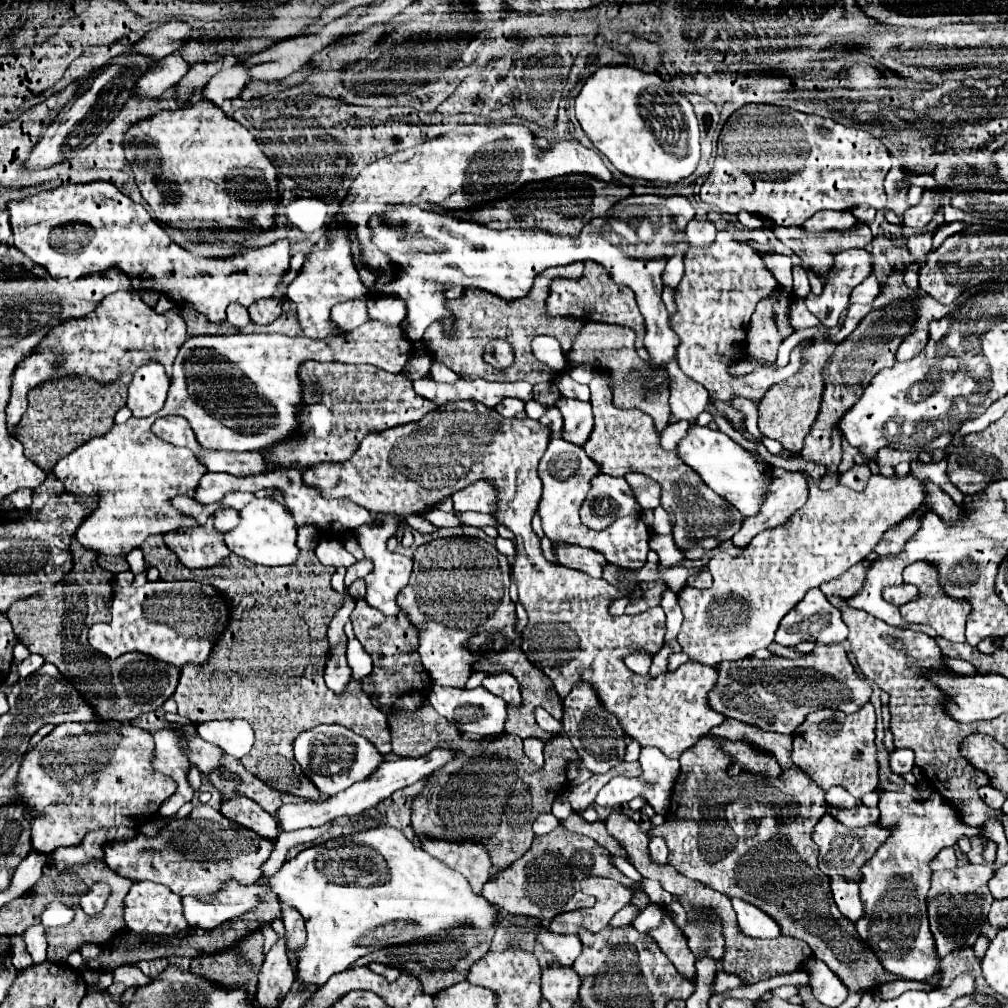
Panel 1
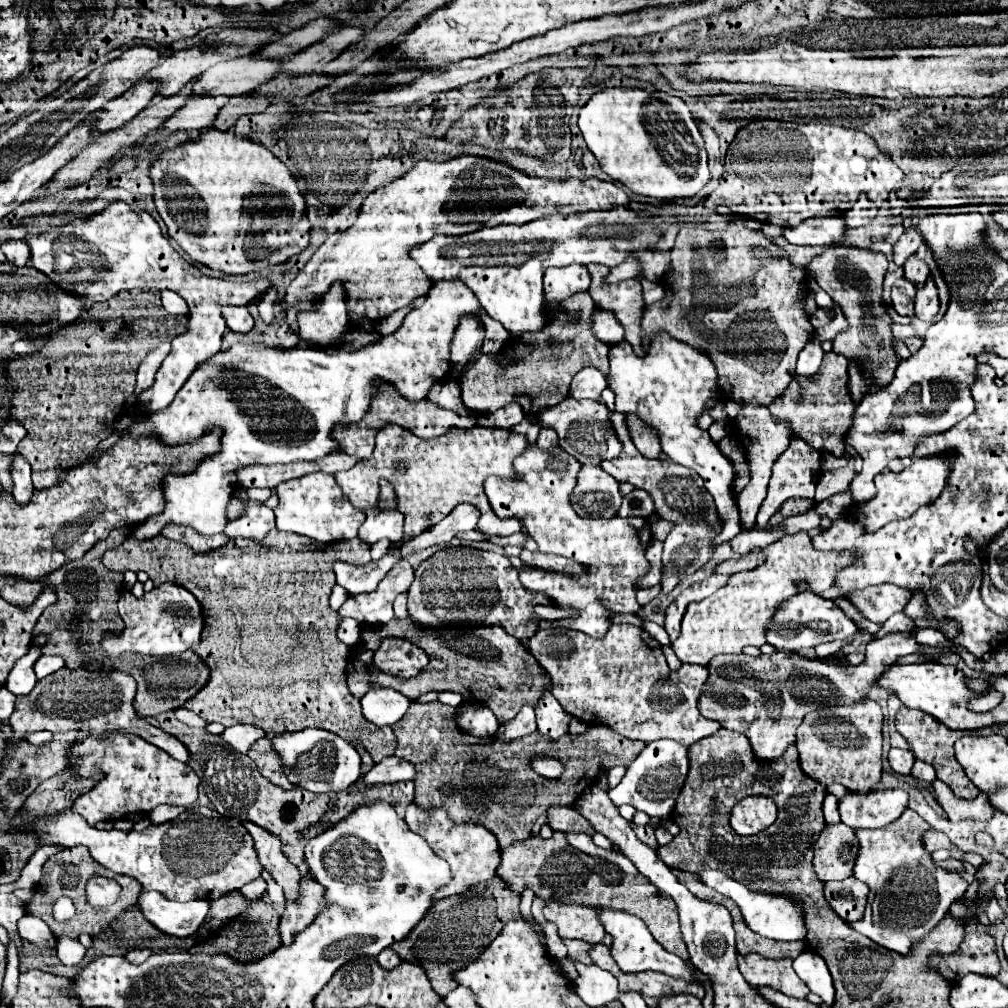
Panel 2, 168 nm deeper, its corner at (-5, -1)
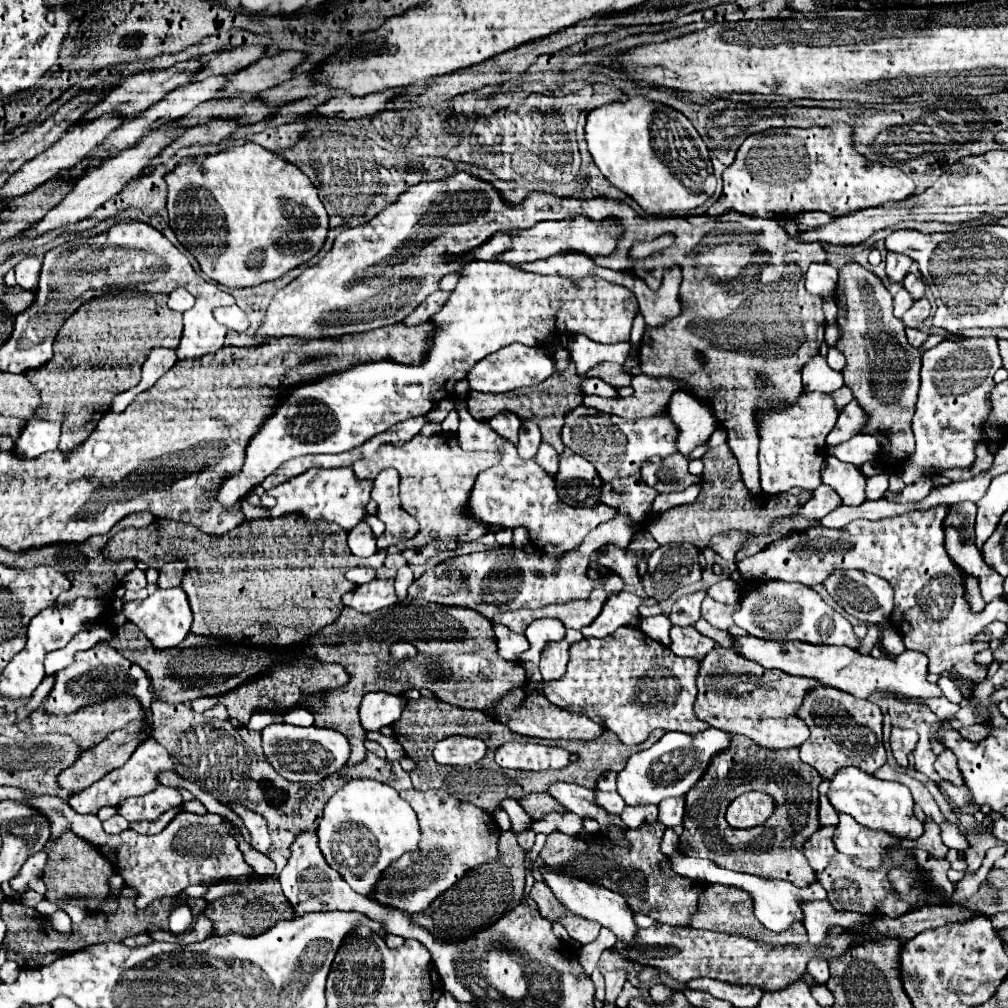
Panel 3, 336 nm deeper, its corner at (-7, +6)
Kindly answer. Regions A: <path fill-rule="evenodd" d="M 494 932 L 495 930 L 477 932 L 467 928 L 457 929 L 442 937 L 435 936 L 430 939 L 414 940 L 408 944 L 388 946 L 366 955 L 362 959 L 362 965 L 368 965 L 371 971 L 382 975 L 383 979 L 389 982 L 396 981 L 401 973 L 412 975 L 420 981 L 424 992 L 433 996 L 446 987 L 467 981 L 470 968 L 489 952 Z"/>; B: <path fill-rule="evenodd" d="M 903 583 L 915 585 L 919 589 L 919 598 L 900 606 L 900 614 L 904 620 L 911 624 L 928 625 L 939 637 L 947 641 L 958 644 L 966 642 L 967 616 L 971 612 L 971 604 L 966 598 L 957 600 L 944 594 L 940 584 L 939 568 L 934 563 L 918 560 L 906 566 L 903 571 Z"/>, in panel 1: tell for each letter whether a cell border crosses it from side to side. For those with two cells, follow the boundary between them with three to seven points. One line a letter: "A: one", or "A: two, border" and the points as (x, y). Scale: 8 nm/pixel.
A: two, border (368, 965), (371, 962), (379, 962), (393, 966), (400, 974)
B: one

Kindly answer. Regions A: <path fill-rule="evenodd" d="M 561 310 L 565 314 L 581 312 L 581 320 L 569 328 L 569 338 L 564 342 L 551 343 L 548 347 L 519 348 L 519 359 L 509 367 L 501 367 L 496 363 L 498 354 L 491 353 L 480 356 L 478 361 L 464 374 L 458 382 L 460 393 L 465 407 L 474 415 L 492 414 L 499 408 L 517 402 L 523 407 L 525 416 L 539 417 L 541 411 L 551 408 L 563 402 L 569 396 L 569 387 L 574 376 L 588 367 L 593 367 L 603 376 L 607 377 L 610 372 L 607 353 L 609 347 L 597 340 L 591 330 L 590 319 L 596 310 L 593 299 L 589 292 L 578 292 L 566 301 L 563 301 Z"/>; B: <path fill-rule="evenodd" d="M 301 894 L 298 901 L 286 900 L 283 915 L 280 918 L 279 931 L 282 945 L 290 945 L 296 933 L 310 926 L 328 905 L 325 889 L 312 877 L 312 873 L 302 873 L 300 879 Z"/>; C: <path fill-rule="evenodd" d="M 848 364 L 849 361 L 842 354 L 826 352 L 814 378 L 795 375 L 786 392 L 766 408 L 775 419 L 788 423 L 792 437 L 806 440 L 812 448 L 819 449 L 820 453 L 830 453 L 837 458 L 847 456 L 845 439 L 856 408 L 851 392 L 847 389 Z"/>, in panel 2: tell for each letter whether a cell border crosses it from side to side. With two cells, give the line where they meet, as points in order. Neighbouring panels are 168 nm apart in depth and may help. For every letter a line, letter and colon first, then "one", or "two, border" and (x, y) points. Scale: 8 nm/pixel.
A: one
B: one
C: one

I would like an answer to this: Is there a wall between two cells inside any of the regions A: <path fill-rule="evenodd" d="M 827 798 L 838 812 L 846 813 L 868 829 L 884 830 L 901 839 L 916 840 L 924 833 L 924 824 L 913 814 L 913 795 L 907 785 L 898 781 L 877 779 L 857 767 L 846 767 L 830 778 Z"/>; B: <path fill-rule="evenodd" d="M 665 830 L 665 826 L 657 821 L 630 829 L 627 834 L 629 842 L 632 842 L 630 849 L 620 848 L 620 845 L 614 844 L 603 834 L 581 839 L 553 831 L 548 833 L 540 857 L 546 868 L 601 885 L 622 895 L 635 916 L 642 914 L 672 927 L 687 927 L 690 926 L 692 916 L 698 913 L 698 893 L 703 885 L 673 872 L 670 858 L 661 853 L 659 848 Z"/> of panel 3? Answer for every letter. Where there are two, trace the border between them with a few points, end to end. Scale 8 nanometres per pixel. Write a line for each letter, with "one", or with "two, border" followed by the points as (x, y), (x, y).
A: one
B: one

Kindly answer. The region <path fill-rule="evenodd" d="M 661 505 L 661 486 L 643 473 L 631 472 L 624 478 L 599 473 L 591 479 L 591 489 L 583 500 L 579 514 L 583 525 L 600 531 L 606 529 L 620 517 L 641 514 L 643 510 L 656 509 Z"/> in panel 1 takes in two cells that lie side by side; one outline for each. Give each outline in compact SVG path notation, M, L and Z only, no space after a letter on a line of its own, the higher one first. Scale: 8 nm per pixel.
M599 473L591 479L591 489L583 500L579 514L583 525L600 531L620 517L641 514L640 502L635 498L626 479Z
M637 472L628 473L624 479L631 484L635 498L643 510L653 510L661 505L661 486L654 479Z

